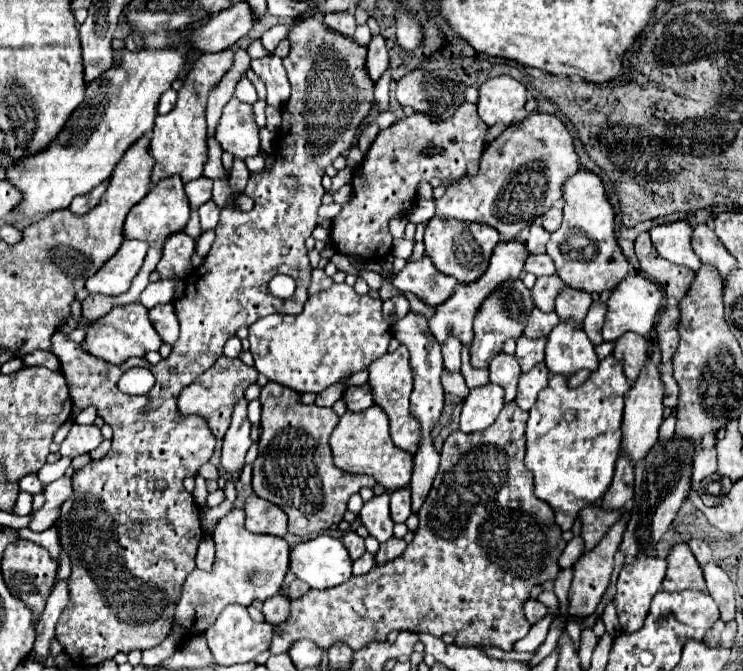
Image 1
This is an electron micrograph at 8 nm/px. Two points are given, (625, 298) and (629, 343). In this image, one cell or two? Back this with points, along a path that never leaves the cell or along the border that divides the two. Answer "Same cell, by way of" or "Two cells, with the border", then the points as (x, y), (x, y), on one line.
Two cells, with the border (615, 342), (620, 336), (631, 331), (648, 338)

